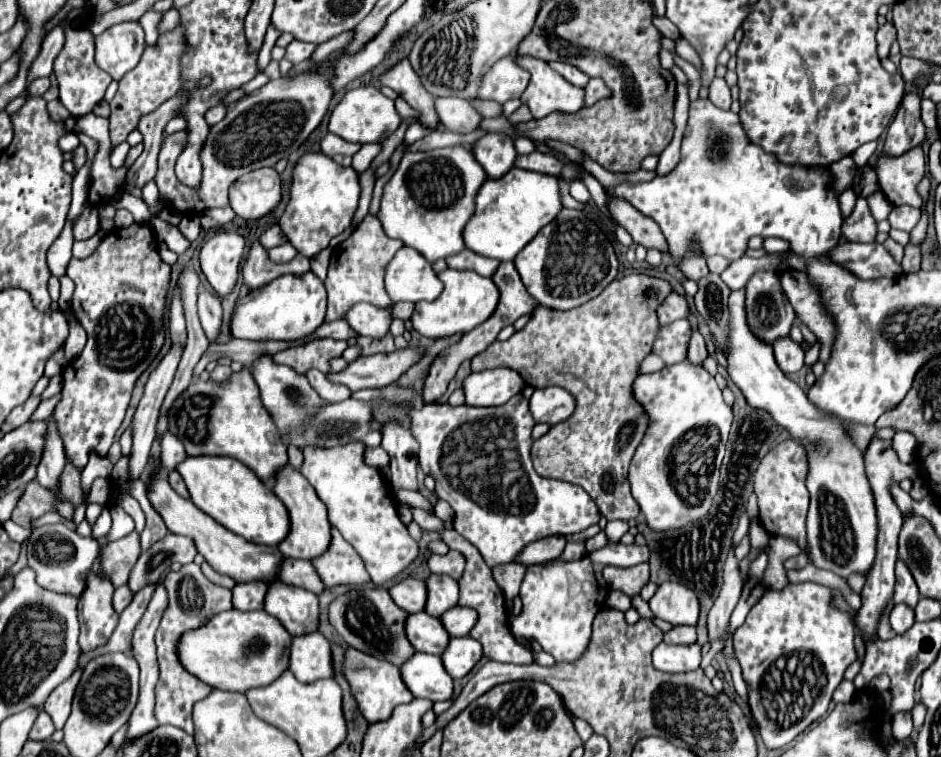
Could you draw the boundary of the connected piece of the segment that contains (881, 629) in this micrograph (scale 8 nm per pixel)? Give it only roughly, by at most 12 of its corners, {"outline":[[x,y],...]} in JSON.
{"outline":[[893,603],[887,607],[885,615],[879,621],[877,635],[879,639],[893,637],[893,629],[889,627],[887,615],[893,609]]}

